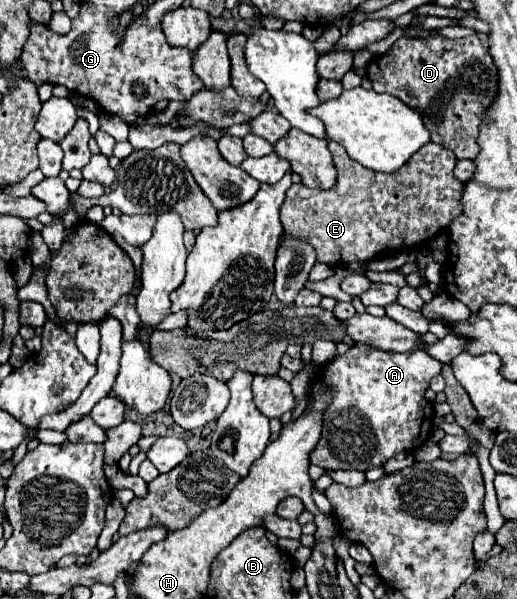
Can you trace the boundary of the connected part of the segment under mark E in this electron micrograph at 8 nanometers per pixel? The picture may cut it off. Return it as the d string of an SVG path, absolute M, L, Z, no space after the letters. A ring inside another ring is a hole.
M329 142L329 150L333 154L335 168L339 172L337 186L333 190L311 190L307 186L293 184L287 194L285 202L281 206L281 224L287 236L305 238L311 246L317 250L317 262L325 264L347 264L353 260L373 260L385 252L399 250L399 248L413 248L419 246L419 242L429 242L435 238L441 230L445 230L451 220L461 214L461 196L465 182L457 180L453 174L455 168L455 154L445 150L439 144L429 142L421 146L413 154L413 158L401 166L397 172L385 174L385 172L373 172L357 162L353 162L337 142Z

